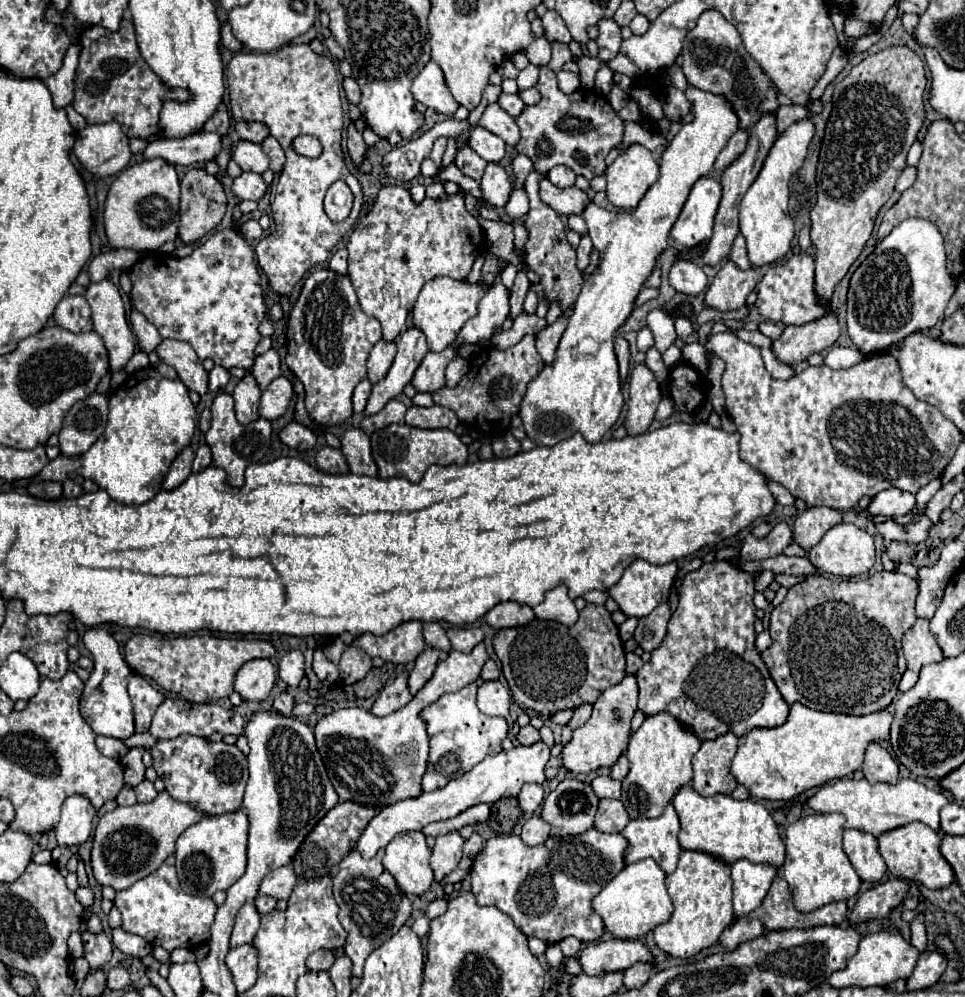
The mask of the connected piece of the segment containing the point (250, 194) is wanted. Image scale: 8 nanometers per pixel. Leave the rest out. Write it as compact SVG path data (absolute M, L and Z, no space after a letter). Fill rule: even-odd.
M242 172L238 178L234 178L230 190L238 200L260 200L266 192L266 184L260 174Z

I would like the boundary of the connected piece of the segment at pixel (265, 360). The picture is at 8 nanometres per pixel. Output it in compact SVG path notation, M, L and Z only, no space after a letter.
M270 348L268 352L264 352L264 354L260 354L256 358L254 368L250 372L254 374L256 382L264 390L274 378L278 378L282 374L282 370L280 370L280 354L274 348Z

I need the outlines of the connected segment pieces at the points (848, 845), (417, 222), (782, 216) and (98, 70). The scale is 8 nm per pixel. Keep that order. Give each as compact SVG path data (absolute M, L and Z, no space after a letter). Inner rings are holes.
M844 830L844 852L856 874L868 882L880 882L886 874L884 858L878 852L878 838L868 832Z
M386 186L380 190L376 204L364 216L364 220L354 228L348 240L348 278L356 290L358 304L364 314L374 316L382 324L384 340L392 342L404 328L408 312L412 310L422 286L436 276L450 276L454 280L466 280L472 262L474 250L486 248L484 230L468 214L462 194L448 196L446 200L426 198L422 204L414 204L410 192L402 186Z
M810 100L806 102L806 108L808 108L808 116L804 120L790 124L776 138L774 146L770 148L764 160L758 178L752 182L752 186L748 188L748 192L740 202L740 234L746 238L748 258L754 266L764 266L780 260L790 250L790 242L794 238L794 222L788 214L788 196L790 196L788 182L806 160L808 144L814 136L812 116L822 112L822 100Z
M54 8L46 10L46 20L58 26L64 26L80 42L80 64L76 70L76 90L74 90L74 108L86 118L88 124L100 124L116 120L120 122L128 138L150 138L160 128L160 110L166 100L188 102L192 92L180 88L168 88L158 74L142 58L132 22L122 20L118 32L110 32L102 26L86 28L76 34L76 20L70 12L58 14Z

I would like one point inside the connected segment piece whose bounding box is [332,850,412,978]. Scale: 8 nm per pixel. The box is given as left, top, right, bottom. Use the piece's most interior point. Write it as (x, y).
(372, 916)

